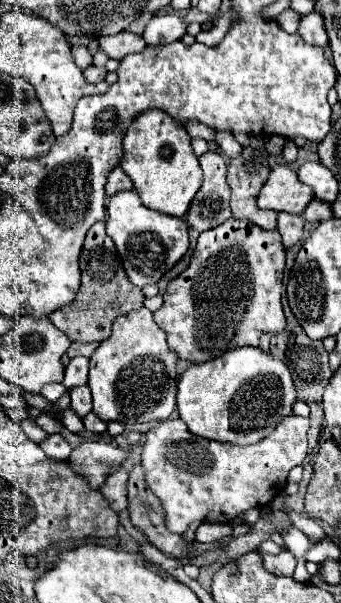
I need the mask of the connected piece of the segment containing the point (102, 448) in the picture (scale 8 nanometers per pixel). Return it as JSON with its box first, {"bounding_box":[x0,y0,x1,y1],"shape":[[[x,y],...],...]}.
{"bounding_box":[69,440,129,488],"shape":[[[87,440],[71,452],[69,464],[73,470],[77,470],[77,474],[81,476],[85,474],[85,478],[93,488],[99,488],[127,456],[129,456],[129,450],[115,448],[101,440],[99,442]]]}

